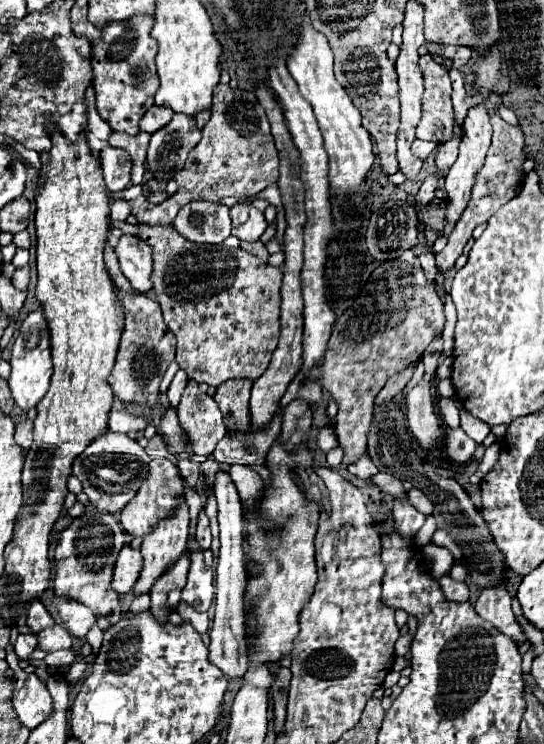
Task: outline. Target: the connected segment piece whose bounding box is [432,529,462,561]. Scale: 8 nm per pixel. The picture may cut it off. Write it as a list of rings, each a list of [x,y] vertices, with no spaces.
[[[436,529],[434,537],[432,537],[432,543],[434,543],[434,545],[438,545],[438,547],[446,547],[448,551],[452,551],[452,555],[454,555],[454,559],[456,559],[456,561],[458,561],[458,559],[462,559],[462,549],[454,543],[454,539],[452,539],[444,529]]]

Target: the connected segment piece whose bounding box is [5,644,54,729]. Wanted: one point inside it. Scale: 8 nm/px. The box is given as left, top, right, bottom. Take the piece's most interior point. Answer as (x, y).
(32, 702)

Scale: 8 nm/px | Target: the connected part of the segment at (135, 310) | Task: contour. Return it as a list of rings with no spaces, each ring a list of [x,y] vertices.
[[[118,291],[116,299],[124,311],[124,325],[116,363],[106,381],[112,387],[114,397],[118,397],[122,403],[154,407],[160,395],[160,381],[176,355],[176,337],[164,323],[160,305],[154,299],[124,291]]]

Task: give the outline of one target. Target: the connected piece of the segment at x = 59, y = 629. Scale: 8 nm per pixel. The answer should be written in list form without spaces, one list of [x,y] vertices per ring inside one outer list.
[[[54,625],[38,633],[38,647],[52,653],[58,649],[68,649],[74,645],[74,637],[62,625]]]

